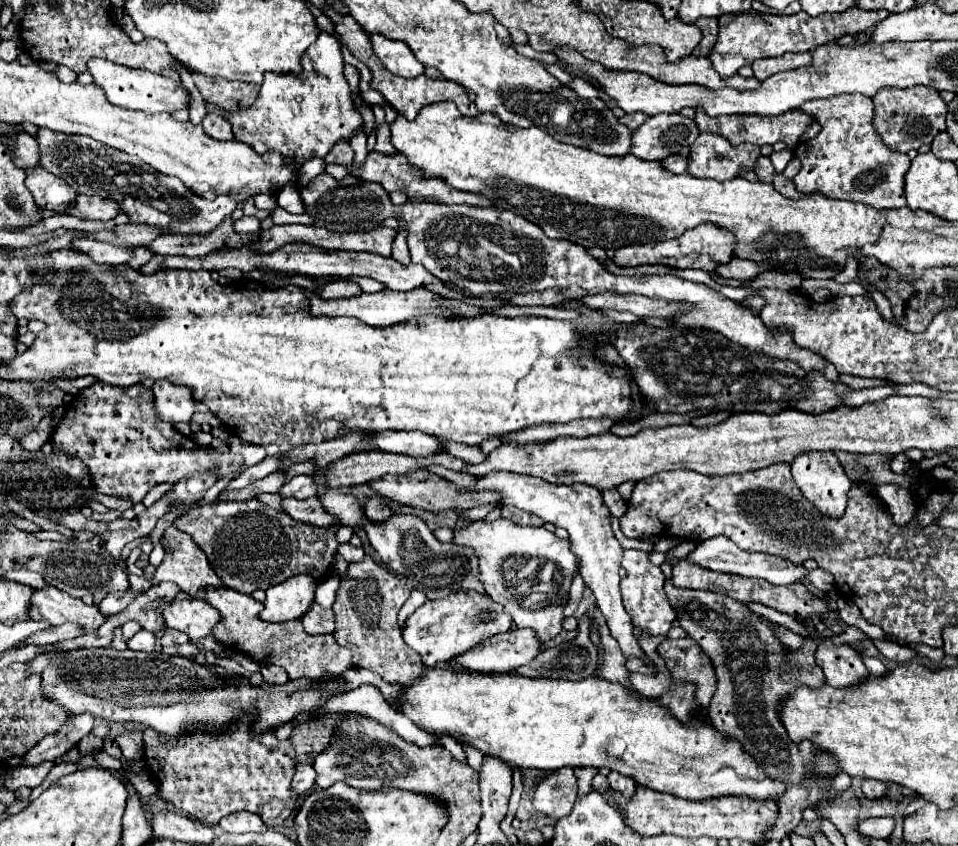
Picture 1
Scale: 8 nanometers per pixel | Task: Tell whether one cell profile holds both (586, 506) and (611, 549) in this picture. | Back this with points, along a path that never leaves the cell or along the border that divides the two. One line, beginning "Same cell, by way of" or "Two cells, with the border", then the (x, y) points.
Same cell, by way of (589, 517), (606, 554)

